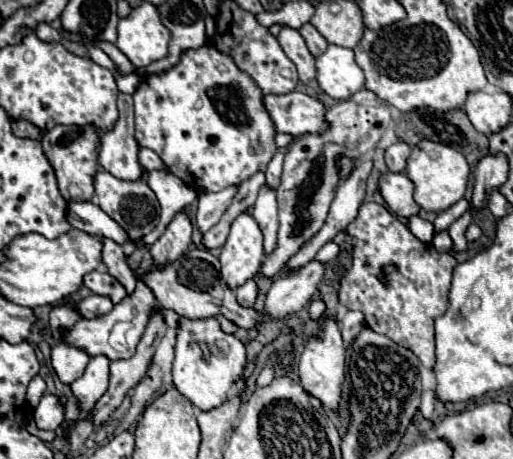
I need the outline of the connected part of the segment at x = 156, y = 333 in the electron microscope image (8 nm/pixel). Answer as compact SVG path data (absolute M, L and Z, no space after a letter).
M156 312L150 316L150 322L138 342L136 354L128 360L116 360L110 364L108 390L104 392L104 396L100 396L100 400L90 410L90 418L92 418L94 426L100 426L102 422L106 422L110 418L110 414L122 404L128 390L146 376L152 354L164 334L166 334L164 316L160 312Z

